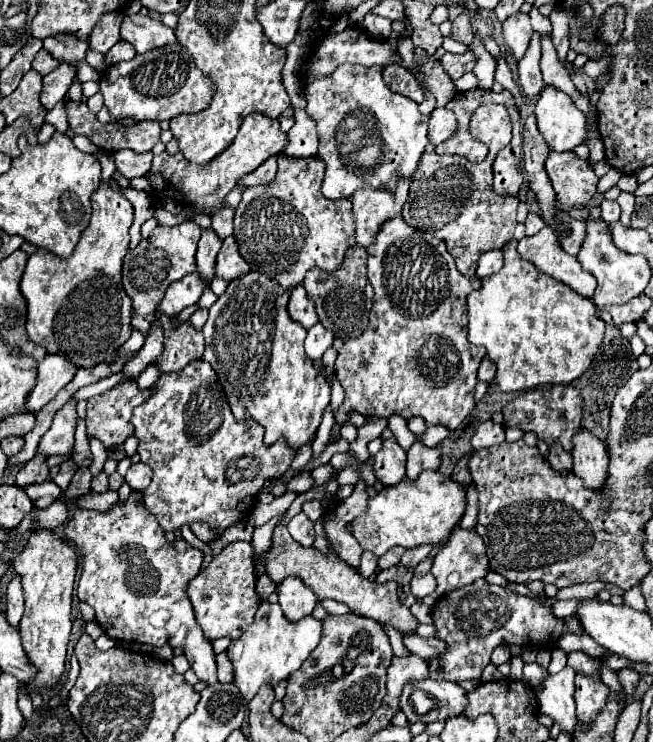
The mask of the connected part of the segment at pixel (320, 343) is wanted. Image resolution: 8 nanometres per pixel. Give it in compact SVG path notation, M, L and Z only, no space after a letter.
M316 323L314 327L308 329L308 337L306 337L306 355L314 361L314 359L320 359L330 347L332 347L332 341L334 341L334 335L332 331L324 329L322 323Z

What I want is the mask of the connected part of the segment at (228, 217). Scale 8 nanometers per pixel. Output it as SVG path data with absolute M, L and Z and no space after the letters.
M222 207L212 215L212 229L220 239L232 235L232 219L234 219L232 207Z

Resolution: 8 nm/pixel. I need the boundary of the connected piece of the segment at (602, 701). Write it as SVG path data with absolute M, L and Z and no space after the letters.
M576 675L576 715L582 725L592 725L598 713L608 703L610 689L602 681L592 681L592 677Z

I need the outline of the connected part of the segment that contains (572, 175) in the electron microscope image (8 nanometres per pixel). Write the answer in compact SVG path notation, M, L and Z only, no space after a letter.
M550 151L546 159L546 171L556 197L564 207L586 205L596 193L598 177L592 165L586 159L576 157L574 151Z

